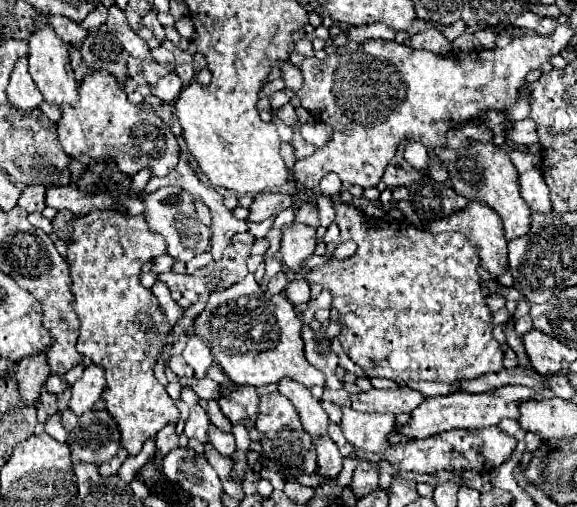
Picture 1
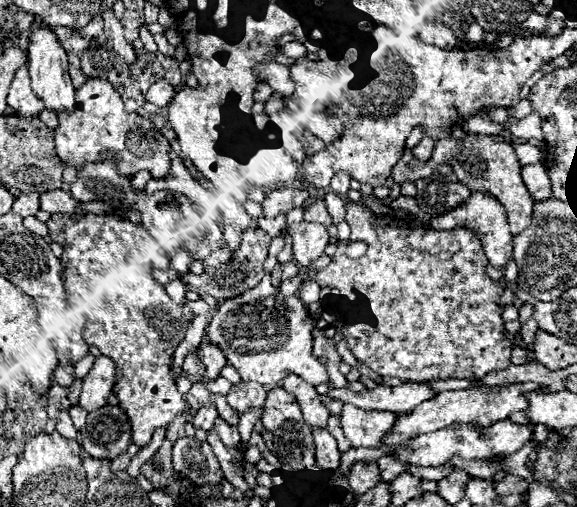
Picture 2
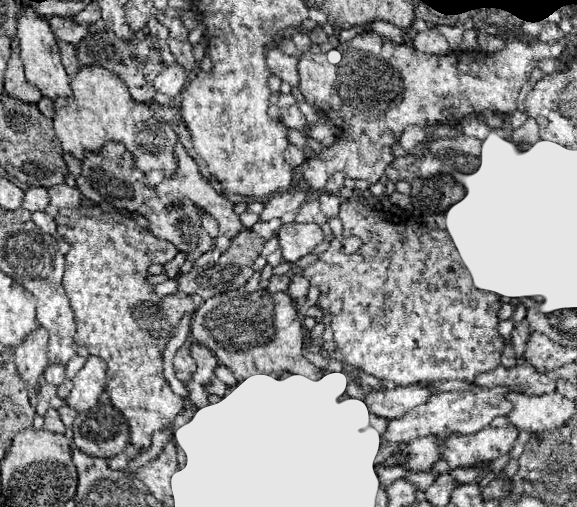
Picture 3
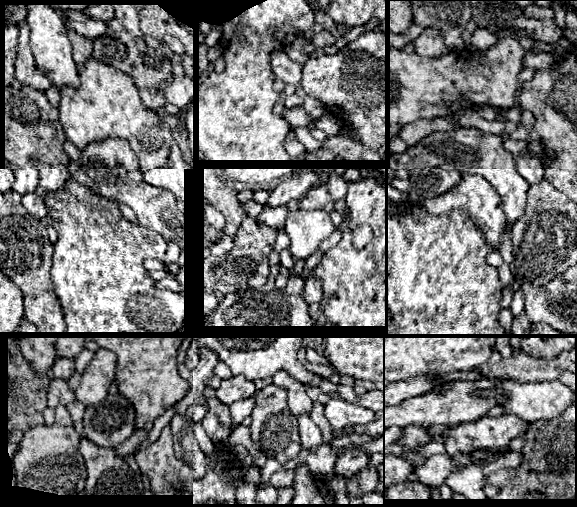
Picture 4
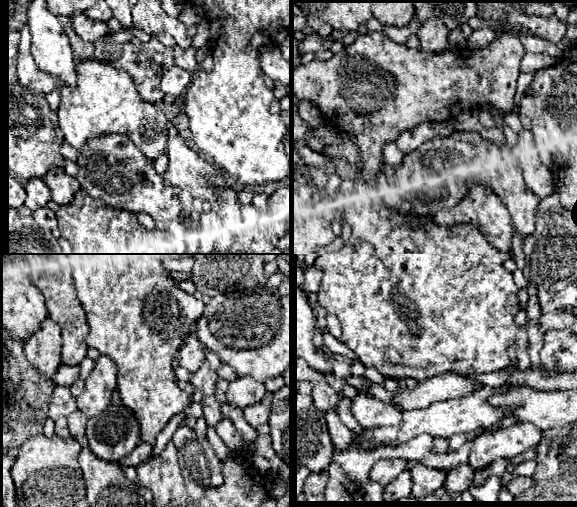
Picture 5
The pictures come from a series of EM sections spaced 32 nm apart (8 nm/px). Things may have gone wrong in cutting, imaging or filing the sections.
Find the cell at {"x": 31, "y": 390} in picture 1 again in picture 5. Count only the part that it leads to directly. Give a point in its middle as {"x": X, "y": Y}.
{"x": 43, "y": 351}

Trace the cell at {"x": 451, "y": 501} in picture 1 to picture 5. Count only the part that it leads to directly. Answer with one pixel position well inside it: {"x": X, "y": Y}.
{"x": 459, "y": 479}

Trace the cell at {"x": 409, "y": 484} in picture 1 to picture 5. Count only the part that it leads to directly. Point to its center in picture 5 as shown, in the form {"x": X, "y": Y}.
{"x": 425, "y": 481}

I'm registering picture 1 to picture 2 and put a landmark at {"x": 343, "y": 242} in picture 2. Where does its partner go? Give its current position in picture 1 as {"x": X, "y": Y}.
{"x": 333, "y": 242}

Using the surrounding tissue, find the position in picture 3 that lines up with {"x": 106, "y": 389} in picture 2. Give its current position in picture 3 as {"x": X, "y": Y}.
{"x": 97, "y": 390}

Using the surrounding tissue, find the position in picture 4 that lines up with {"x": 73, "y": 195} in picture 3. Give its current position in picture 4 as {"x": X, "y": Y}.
{"x": 62, "y": 176}

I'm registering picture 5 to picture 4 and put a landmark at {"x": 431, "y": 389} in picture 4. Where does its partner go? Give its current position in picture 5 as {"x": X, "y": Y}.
{"x": 454, "y": 392}

